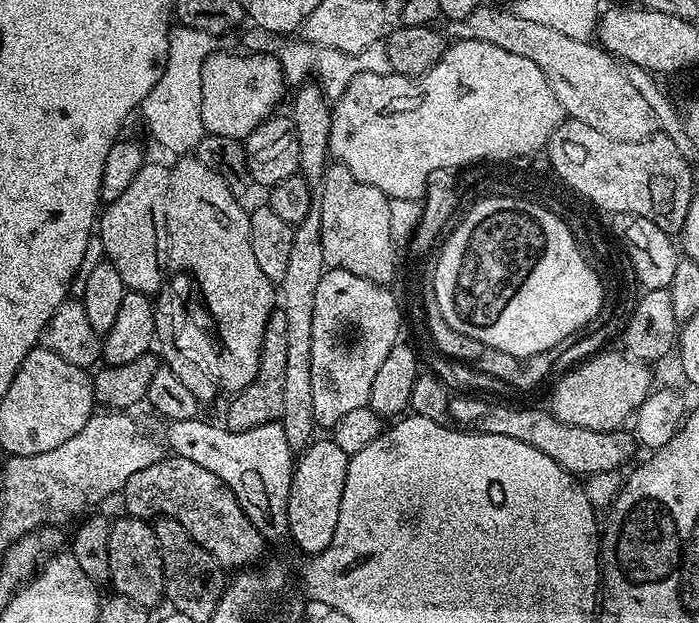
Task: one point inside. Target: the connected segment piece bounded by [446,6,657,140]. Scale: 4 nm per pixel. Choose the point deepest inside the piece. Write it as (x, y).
(591, 87)

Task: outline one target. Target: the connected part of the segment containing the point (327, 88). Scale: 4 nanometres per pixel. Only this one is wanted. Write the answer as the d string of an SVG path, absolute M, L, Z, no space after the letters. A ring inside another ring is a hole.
M252 21L244 24L238 36L243 47L241 49L250 54L273 52L280 63L280 68L283 70L285 83L292 88L299 87L307 79L305 77L310 68L314 67L319 79L316 80L323 94L327 99L338 100L341 94L345 92L346 86L360 73L370 72L383 76L393 73L390 60L388 60L387 48L383 41L368 46L366 50L360 51L358 55L350 55L346 54L345 51L334 50L332 47L318 47L316 45L310 47L308 42L302 38L292 40L296 38L270 33Z

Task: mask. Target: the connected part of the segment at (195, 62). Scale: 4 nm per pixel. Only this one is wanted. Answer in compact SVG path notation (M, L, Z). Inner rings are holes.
M190 24L171 27L168 34L167 62L164 64L163 72L159 76L158 82L154 84L154 89L150 90L143 102L146 110L144 116L151 136L166 150L176 152L175 154L191 153L197 146L201 138L206 134L204 124L201 122L201 90L199 82L201 80L201 66L210 55L217 51L218 40L215 33L209 29L202 29Z

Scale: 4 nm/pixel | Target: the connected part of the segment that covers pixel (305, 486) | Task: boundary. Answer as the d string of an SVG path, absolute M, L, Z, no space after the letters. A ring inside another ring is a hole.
M315 439L301 451L301 456L290 482L288 496L285 495L285 525L289 537L297 546L313 556L324 552L333 540L337 528L338 510L341 506L342 490L348 469L346 453L333 439Z

